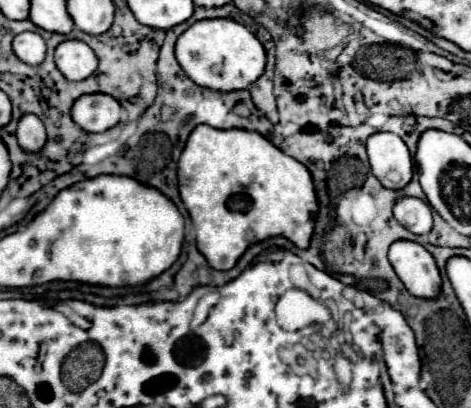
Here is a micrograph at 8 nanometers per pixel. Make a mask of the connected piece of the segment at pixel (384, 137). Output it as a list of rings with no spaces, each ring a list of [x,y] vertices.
[[[374,133],[366,141],[372,173],[388,189],[402,189],[412,179],[412,157],[396,133]]]

